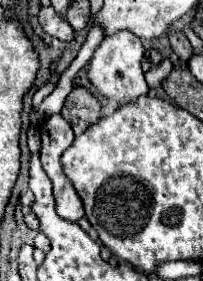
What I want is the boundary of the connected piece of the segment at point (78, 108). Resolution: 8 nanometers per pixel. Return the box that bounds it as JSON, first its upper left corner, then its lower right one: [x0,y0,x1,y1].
[62,86,100,134]

